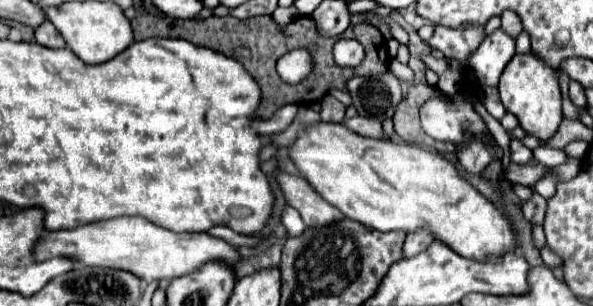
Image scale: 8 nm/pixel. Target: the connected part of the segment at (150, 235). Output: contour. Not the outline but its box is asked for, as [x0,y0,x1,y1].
[33,217,239,283]

